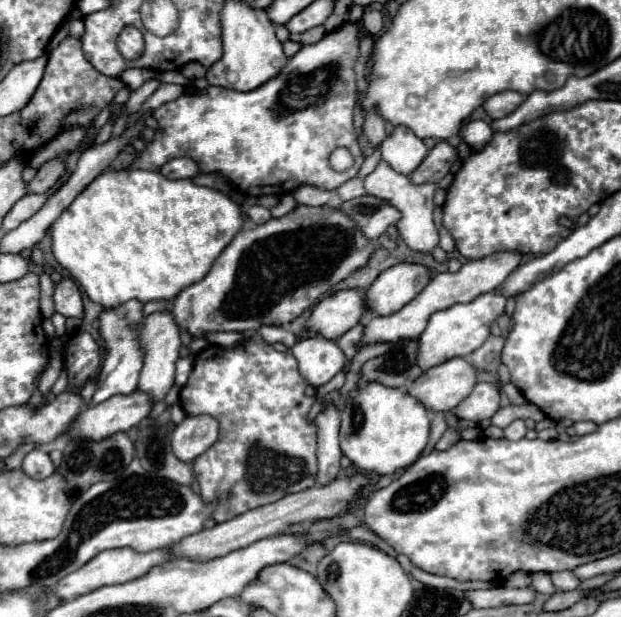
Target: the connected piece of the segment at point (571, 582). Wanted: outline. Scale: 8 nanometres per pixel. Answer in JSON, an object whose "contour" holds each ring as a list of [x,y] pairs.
{"contour":[[[563,571],[563,573],[551,573],[553,585],[557,587],[557,591],[571,591],[577,589],[581,585],[579,577],[575,577],[573,571]]]}

